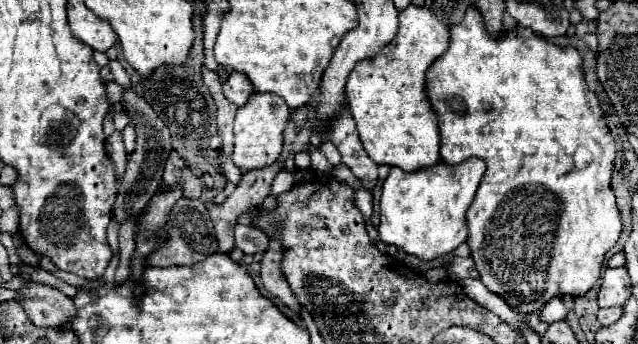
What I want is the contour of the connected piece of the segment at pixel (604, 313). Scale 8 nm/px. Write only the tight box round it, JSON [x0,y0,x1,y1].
[598,307,622,325]

